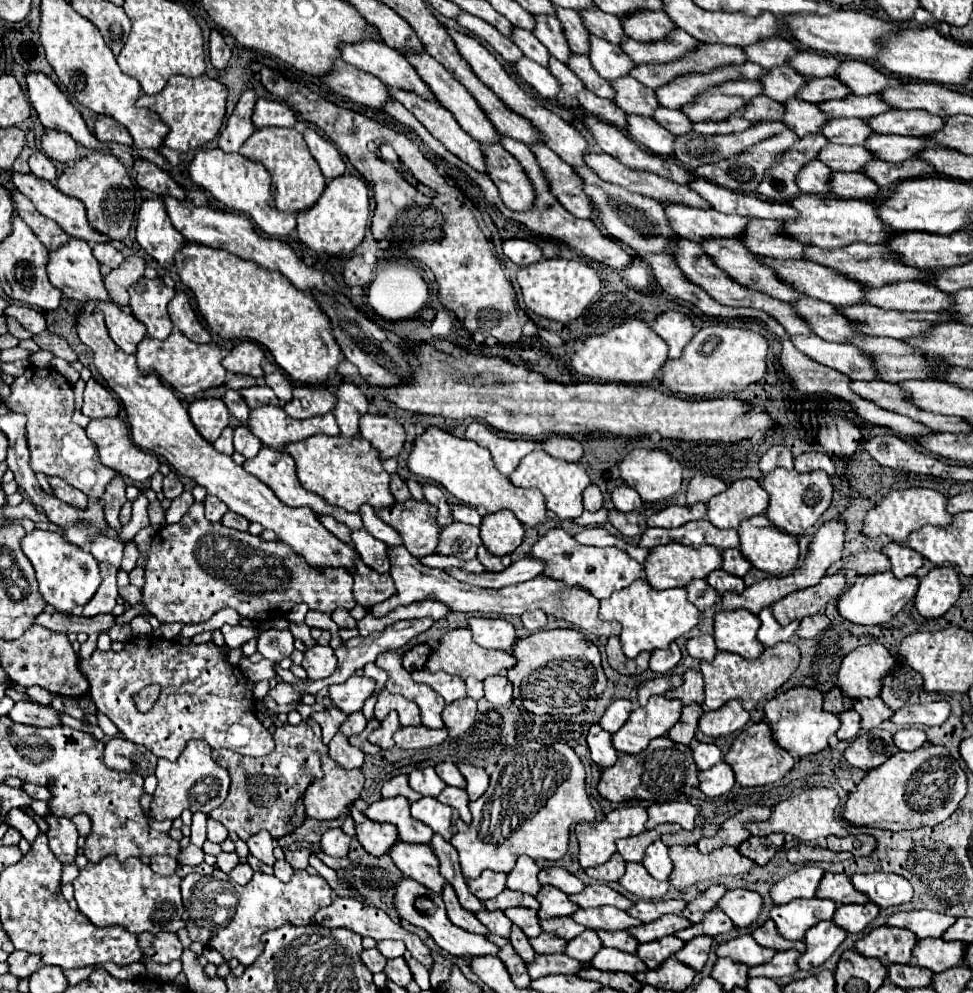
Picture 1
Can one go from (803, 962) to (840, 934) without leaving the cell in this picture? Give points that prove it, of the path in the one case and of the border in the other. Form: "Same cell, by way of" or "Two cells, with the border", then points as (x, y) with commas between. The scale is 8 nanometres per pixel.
Same cell, by way of (820, 950)

